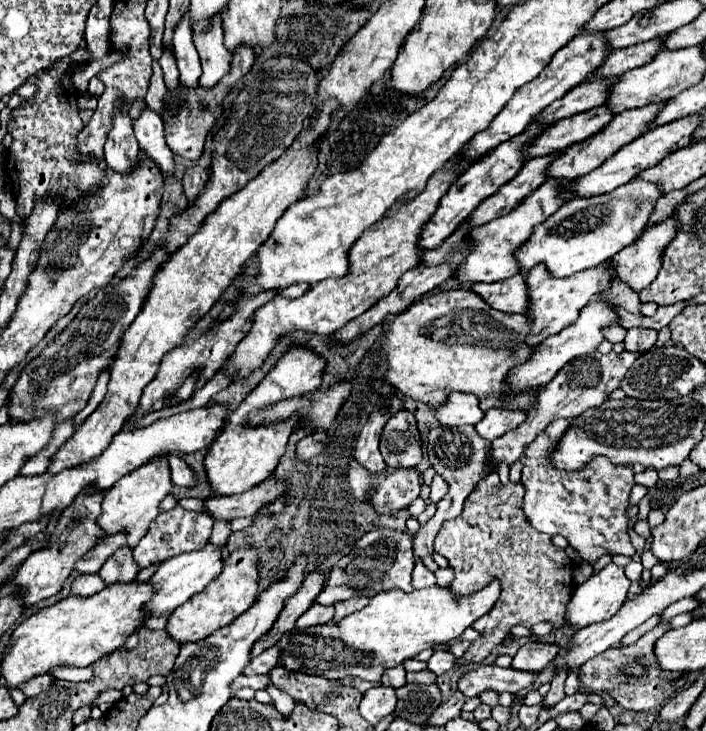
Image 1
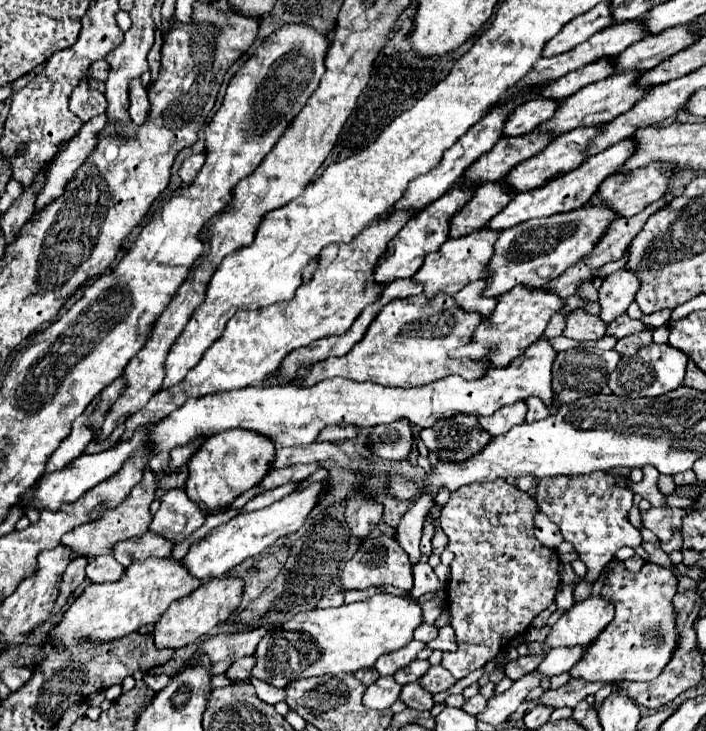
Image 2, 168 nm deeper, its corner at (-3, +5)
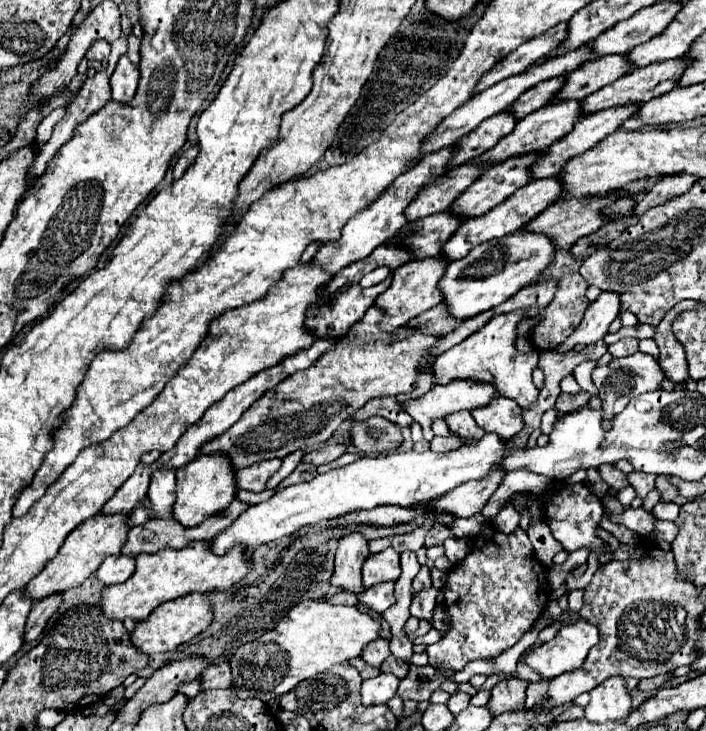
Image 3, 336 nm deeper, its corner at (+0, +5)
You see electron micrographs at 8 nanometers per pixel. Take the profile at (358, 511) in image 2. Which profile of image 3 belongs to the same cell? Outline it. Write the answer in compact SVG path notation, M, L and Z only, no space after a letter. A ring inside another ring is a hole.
M353 531L339 539L339 549L335 555L335 573L331 577L333 585L339 585L347 591L359 593L361 585L361 565L369 557L369 541Z

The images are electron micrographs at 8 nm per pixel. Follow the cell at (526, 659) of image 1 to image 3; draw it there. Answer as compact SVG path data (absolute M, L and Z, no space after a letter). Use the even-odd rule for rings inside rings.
M505 677L501 679L493 689L491 689L491 699L487 707L495 713L501 715L503 711L511 709L521 709L525 705L525 689L527 681L519 677Z

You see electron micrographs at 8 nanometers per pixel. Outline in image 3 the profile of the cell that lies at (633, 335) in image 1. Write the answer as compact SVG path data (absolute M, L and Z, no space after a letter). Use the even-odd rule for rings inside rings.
M621 339L609 345L609 353L613 357L627 357L627 355L633 355L635 351L639 351L639 339Z

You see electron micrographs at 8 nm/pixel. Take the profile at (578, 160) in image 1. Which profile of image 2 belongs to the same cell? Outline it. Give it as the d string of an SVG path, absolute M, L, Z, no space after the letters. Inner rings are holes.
M578 127L574 131L568 131L560 137L554 137L546 147L544 151L540 151L538 155L532 155L530 159L518 163L518 167L514 167L508 177L504 179L506 181L506 187L510 187L510 191L514 193L522 193L522 191L530 191L534 187L542 187L544 183L548 183L550 179L556 179L558 175L566 173L566 171L572 171L574 167L578 167L584 159L586 159L586 147L588 147L588 141L592 137L596 137L600 133L602 127Z

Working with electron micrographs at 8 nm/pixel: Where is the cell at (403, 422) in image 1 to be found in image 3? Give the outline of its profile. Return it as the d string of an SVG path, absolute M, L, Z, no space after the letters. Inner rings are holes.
M371 417L351 427L351 439L361 453L377 455L377 453L395 451L403 443L403 433L389 419Z

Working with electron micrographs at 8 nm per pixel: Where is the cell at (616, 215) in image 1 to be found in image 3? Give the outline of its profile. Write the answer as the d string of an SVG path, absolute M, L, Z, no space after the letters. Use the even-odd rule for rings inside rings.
M515 231L515 235L491 239L475 247L463 259L449 263L441 287L445 303L451 305L451 315L455 315L457 319L475 317L511 299L517 291L535 283L541 277L541 273L553 263L557 249L559 247L555 245L555 241L543 233Z

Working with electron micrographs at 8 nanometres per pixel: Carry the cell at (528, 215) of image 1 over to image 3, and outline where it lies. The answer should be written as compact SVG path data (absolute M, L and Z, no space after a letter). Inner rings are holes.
M435 255L435 257L425 257L425 259L413 259L411 263L405 263L403 267L399 267L399 271L395 271L395 279L391 281L391 287L383 295L379 295L379 299L375 301L375 305L385 311L385 319L381 323L383 331L393 331L395 327L407 323L409 319L421 315L423 311L443 303L439 281L443 279L447 265L449 265L447 257Z

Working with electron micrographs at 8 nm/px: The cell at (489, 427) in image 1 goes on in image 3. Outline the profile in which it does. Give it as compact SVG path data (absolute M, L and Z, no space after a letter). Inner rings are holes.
M499 397L495 399L495 403L473 411L471 415L485 433L497 433L503 435L503 439L511 439L523 427L521 413L523 409L515 401Z

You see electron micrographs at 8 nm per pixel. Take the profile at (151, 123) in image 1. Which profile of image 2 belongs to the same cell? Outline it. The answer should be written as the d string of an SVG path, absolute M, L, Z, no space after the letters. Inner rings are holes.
M134 79L134 83L130 83L130 117L136 125L142 125L148 119L148 111L150 111L150 101L148 101L148 93L146 87L142 85L140 79Z

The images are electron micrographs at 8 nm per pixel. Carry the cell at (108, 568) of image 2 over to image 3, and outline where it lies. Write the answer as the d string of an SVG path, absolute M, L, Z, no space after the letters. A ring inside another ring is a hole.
M113 555L101 563L101 567L95 571L95 577L105 585L113 585L127 581L133 575L133 571L135 571L135 559Z

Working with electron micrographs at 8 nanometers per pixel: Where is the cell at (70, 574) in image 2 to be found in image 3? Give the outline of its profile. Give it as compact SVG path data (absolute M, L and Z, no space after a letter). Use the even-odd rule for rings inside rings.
M63 593L57 595L47 595L39 601L35 601L31 615L27 619L27 639L25 641L35 641L39 639L39 635L43 633L47 621L51 619L51 615L59 609L59 605L63 603Z

